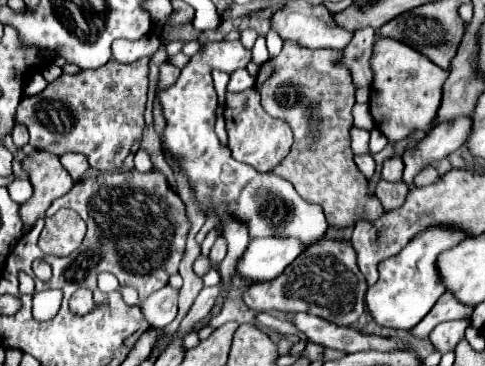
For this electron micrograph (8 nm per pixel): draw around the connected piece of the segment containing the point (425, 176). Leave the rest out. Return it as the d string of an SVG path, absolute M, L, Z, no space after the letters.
M426 165L426 167L414 177L414 183L416 183L418 187L430 185L430 183L434 183L434 181L438 181L438 171L436 171L432 165Z

